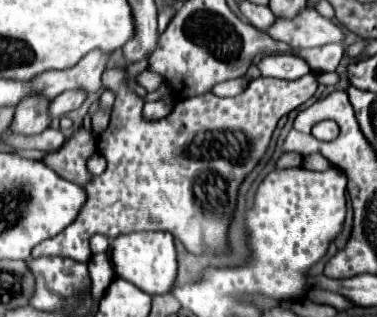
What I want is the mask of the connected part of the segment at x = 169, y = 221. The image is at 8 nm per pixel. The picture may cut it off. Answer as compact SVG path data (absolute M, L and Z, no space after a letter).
M106 69L102 75L104 89L112 91L116 95L112 119L108 129L98 139L98 153L106 159L106 171L98 177L92 177L86 185L86 203L80 207L78 217L56 237L38 243L32 249L32 257L42 255L60 255L70 257L80 263L88 263L92 257L90 251L90 237L94 233L104 233L110 239L134 233L134 231L168 231L176 239L182 241L182 245L194 253L226 253L228 251L228 227L232 223L234 211L236 211L236 199L238 189L248 173L260 163L264 157L272 133L280 121L280 117L288 115L292 109L306 103L316 93L316 79L312 73L302 75L294 81L284 79L270 79L270 77L258 77L250 81L250 85L238 93L236 97L214 97L212 93L188 97L180 103L176 103L170 117L164 117L160 121L148 121L142 115L144 99L140 99L128 85L128 71L122 69Z

